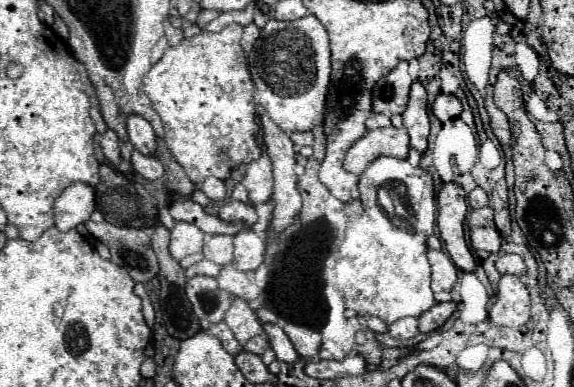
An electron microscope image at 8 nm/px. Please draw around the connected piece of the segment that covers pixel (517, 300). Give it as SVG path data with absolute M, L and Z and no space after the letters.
M504 274L498 282L498 298L488 314L488 322L496 326L522 326L528 322L528 318L530 318L530 296L528 296L526 286L522 284L518 276Z

